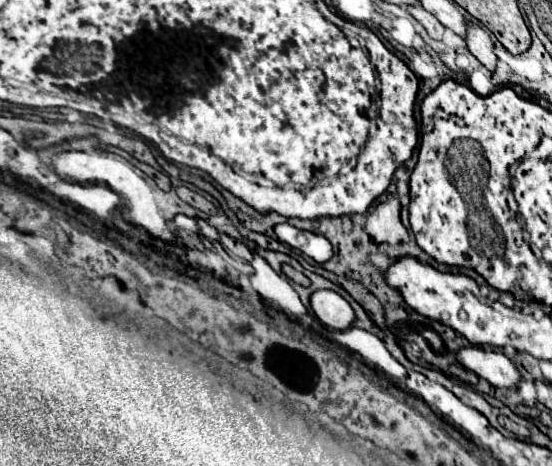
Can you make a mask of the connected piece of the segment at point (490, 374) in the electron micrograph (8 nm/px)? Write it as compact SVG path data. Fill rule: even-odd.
M465 347L457 353L457 361L499 389L517 389L525 381L517 367L499 351Z

